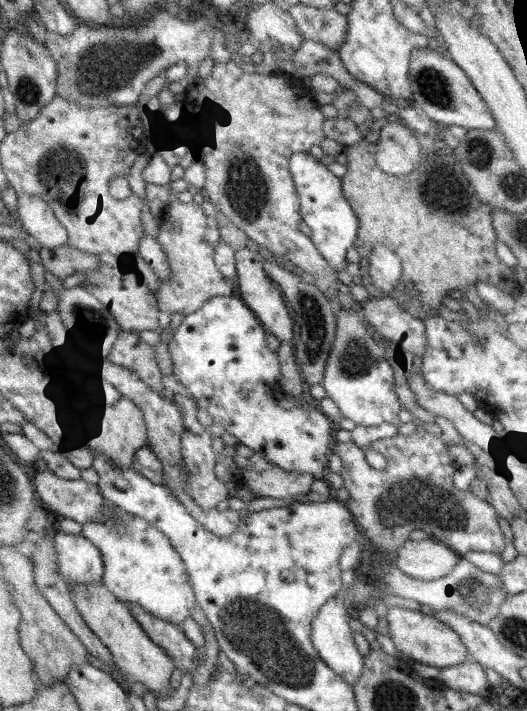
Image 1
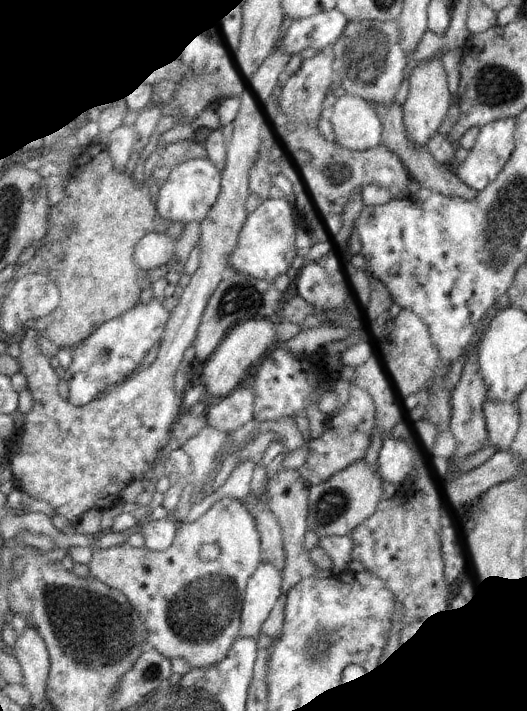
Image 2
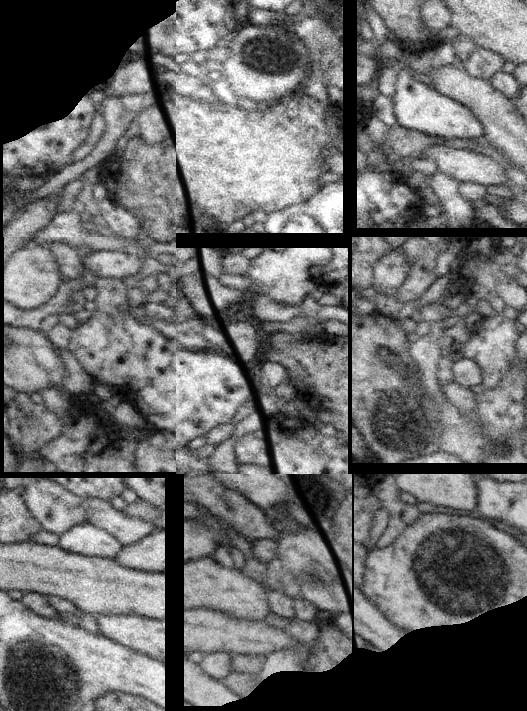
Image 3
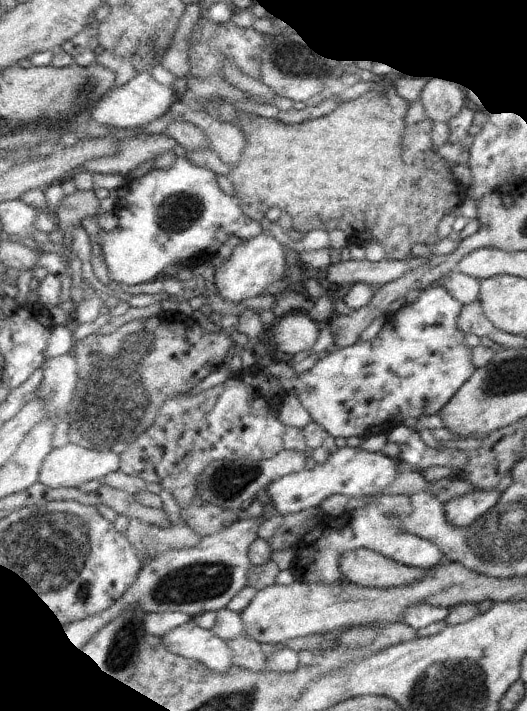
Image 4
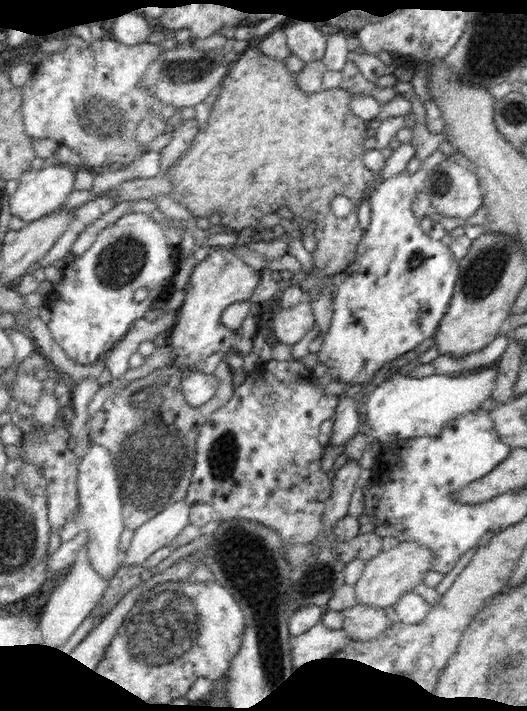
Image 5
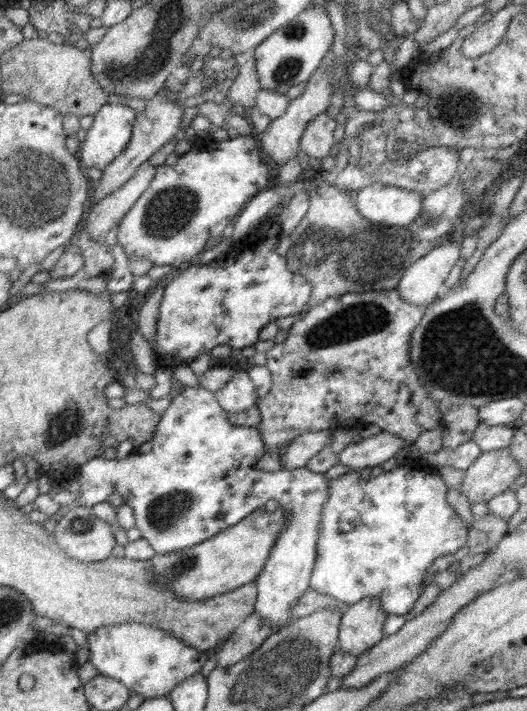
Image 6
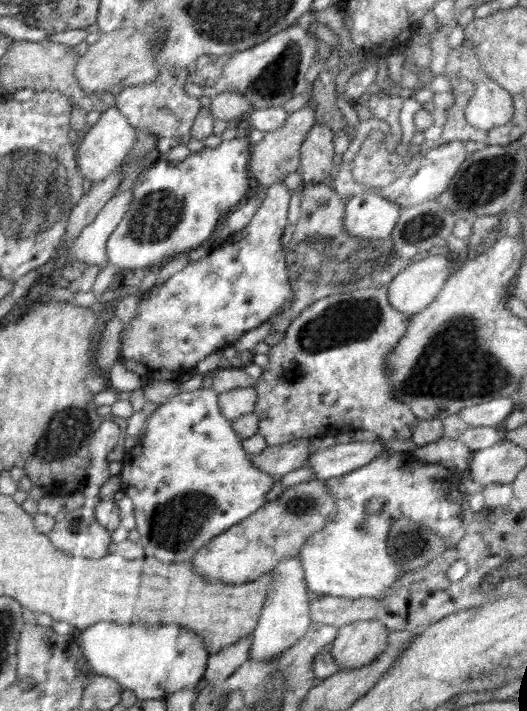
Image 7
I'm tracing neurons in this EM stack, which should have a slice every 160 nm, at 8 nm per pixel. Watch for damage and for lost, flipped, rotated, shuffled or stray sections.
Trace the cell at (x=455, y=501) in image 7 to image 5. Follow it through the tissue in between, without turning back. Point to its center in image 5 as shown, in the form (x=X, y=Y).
(x=410, y=496)

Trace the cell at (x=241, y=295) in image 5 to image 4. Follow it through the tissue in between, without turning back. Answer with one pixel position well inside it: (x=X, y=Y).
(x=257, y=261)

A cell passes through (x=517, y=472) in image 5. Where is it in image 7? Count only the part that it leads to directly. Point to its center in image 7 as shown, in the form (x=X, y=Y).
(x=356, y=645)

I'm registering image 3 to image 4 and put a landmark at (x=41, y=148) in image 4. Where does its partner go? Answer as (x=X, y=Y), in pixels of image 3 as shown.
(x=506, y=161)

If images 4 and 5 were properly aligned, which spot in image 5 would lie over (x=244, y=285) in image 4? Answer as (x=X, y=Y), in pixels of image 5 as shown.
(x=213, y=302)

